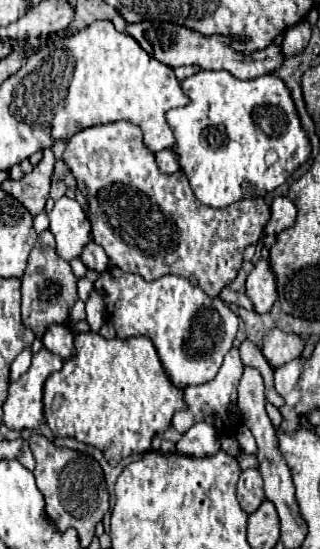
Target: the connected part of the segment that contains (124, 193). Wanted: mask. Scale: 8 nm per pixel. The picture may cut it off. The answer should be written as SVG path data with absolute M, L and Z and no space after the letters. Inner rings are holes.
M129 121L97 125L73 135L67 141L63 161L73 171L77 187L89 203L93 241L105 249L115 267L127 273L137 273L145 281L173 273L189 279L191 285L201 287L209 297L219 297L221 289L237 277L245 247L257 243L271 217L271 211L261 197L243 199L241 203L233 203L225 209L201 205L195 199L185 173L177 171L173 175L165 175L159 171L155 155L143 145L141 129L137 129L137 125L129 125Z

